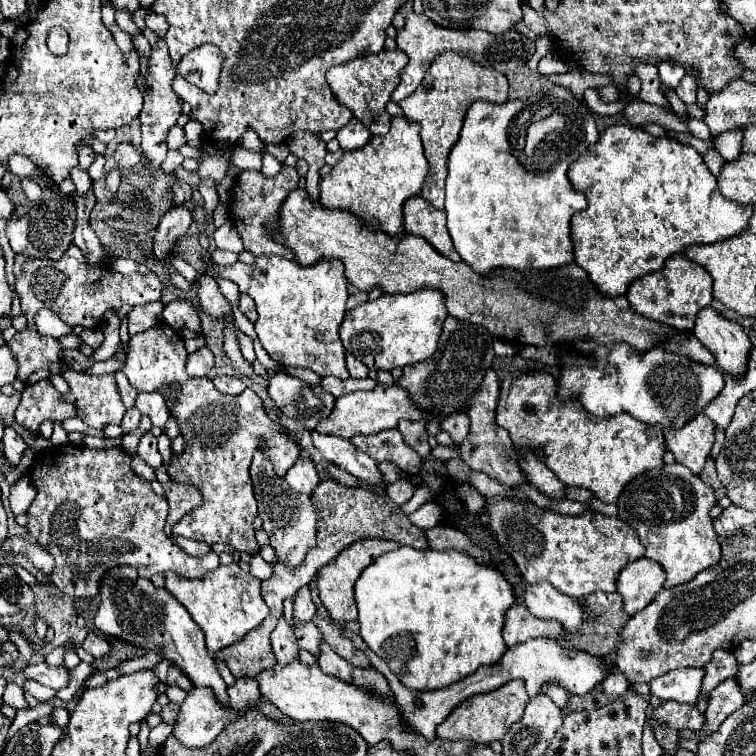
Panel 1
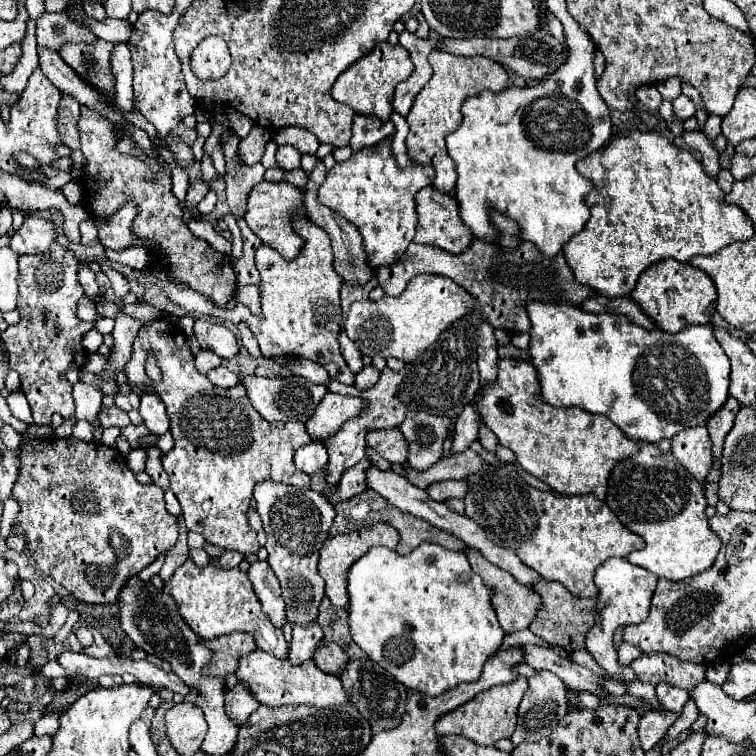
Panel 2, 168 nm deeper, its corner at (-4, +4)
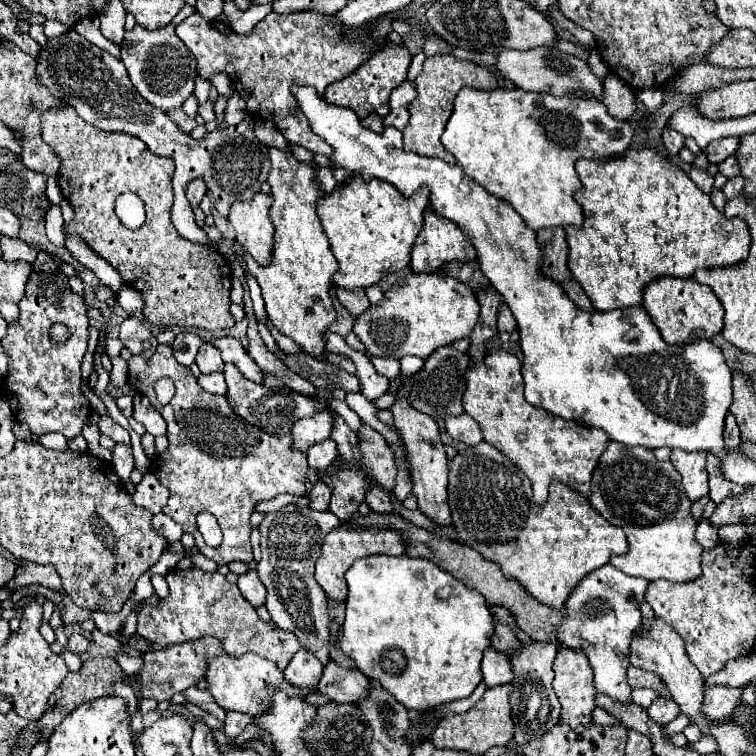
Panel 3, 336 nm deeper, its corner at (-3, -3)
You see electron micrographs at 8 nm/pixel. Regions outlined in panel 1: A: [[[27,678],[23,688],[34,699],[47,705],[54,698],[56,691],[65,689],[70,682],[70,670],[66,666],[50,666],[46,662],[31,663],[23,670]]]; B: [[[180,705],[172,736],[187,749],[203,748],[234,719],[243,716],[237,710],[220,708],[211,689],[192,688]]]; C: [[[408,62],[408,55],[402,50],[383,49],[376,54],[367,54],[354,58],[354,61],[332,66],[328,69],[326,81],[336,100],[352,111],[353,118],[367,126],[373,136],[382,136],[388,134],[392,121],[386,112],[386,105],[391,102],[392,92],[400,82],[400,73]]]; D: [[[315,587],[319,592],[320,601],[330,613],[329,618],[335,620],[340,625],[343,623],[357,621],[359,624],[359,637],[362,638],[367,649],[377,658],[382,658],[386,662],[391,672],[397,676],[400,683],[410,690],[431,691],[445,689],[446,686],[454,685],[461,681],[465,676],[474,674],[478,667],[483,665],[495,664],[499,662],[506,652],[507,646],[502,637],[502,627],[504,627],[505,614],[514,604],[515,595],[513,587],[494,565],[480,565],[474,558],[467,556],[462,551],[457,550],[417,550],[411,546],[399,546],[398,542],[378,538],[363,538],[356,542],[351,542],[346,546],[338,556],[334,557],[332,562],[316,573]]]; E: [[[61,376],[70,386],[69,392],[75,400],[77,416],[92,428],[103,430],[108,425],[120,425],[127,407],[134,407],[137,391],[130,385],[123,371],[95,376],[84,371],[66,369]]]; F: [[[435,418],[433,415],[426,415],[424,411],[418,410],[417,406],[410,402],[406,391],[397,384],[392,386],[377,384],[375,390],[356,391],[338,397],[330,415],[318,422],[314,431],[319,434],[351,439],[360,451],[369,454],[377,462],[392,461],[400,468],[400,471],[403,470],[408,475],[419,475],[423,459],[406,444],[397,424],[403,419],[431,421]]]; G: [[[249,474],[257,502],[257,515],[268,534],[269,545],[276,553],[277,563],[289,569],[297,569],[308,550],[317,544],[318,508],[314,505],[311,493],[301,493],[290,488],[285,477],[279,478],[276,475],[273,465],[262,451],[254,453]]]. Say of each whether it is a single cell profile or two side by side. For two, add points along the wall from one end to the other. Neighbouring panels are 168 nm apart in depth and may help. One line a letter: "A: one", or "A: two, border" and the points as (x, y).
A: two, border (27, 679), (35, 679), (55, 691)
B: one
C: one
D: two, border (399, 547), (376, 557), (358, 575), (353, 583), (353, 598), (356, 606), (357, 620)
E: two, border (114, 374), (117, 394), (120, 401), (126, 407)
F: two, border (396, 427), (381, 429), (370, 434), (357, 434), (350, 438)
G: one

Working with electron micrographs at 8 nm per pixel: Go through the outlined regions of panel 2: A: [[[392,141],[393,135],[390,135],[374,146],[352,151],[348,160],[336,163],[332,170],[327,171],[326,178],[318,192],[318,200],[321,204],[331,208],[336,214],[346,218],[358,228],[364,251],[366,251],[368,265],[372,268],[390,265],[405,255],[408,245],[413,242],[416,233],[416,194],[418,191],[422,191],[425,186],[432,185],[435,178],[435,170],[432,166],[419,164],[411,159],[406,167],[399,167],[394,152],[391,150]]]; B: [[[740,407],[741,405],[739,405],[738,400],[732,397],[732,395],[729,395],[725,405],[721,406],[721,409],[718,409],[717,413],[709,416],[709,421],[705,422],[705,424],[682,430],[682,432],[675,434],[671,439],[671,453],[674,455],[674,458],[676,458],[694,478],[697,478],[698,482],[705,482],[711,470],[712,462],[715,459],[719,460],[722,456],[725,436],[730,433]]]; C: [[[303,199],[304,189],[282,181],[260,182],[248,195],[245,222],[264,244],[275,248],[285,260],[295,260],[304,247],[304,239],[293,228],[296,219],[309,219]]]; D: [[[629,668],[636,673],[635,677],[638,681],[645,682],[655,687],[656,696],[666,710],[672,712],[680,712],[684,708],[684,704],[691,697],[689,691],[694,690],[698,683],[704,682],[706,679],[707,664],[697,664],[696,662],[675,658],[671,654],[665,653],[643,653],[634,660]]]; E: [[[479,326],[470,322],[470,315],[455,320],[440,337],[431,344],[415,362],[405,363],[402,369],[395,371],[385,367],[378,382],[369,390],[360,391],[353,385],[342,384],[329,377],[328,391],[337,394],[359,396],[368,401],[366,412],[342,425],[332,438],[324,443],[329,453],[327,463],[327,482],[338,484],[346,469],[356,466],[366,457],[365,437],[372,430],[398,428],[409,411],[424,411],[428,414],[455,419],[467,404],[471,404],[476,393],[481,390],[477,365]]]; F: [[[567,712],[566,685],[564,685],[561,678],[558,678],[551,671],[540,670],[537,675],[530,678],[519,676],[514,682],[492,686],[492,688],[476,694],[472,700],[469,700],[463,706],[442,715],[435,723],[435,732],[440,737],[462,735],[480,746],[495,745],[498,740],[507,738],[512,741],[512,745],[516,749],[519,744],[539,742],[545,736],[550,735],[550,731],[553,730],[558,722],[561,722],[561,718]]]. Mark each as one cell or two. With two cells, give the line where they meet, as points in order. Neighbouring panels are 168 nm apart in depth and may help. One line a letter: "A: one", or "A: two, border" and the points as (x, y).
A: one
B: two, border (705, 424), (711, 445), (711, 456), (714, 459)
C: one
D: two, border (654, 686), (665, 681), (668, 684), (688, 691)
E: one
F: two, border (527, 678), (528, 685), (517, 708), (514, 729), (509, 739)

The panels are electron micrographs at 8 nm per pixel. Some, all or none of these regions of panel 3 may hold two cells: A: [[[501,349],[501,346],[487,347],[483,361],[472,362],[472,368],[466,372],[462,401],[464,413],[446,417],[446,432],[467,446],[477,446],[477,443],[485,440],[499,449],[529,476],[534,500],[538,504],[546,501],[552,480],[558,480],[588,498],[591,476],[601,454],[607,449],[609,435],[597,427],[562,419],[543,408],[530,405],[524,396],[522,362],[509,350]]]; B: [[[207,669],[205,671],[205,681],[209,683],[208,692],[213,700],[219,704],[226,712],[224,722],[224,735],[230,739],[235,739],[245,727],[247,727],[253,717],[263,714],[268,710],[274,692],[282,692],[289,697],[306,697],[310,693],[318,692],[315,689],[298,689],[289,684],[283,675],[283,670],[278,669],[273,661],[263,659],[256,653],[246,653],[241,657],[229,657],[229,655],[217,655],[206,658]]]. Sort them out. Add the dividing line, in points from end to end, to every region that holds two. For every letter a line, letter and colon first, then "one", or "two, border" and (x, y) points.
A: two, border (464, 413), (466, 412), (476, 422), (483, 439)
B: two, border (225, 711), (236, 710), (249, 714), (252, 717)

